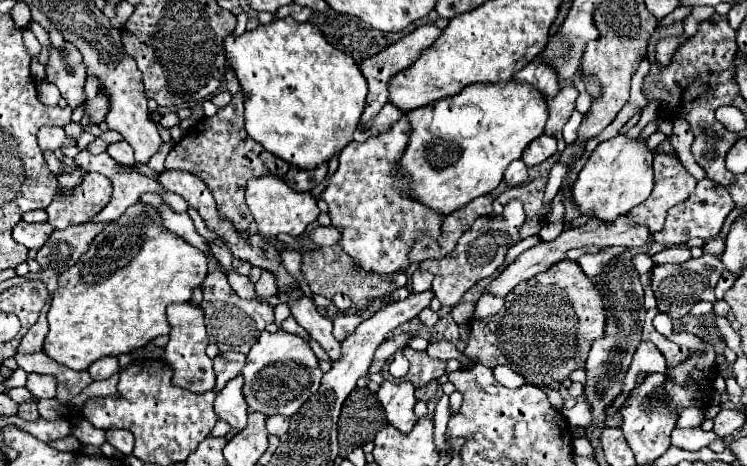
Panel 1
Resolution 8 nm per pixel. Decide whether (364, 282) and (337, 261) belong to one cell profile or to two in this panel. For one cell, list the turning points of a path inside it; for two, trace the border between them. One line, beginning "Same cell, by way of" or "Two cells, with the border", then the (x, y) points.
Same cell, by way of (347, 279)

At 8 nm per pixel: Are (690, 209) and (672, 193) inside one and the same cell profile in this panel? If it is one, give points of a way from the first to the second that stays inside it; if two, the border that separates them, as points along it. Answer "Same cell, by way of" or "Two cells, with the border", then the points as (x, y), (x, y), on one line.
Two cells, with the border (652, 234), (660, 232), (664, 228), (668, 211), (672, 207), (686, 201), (694, 192), (697, 181)

